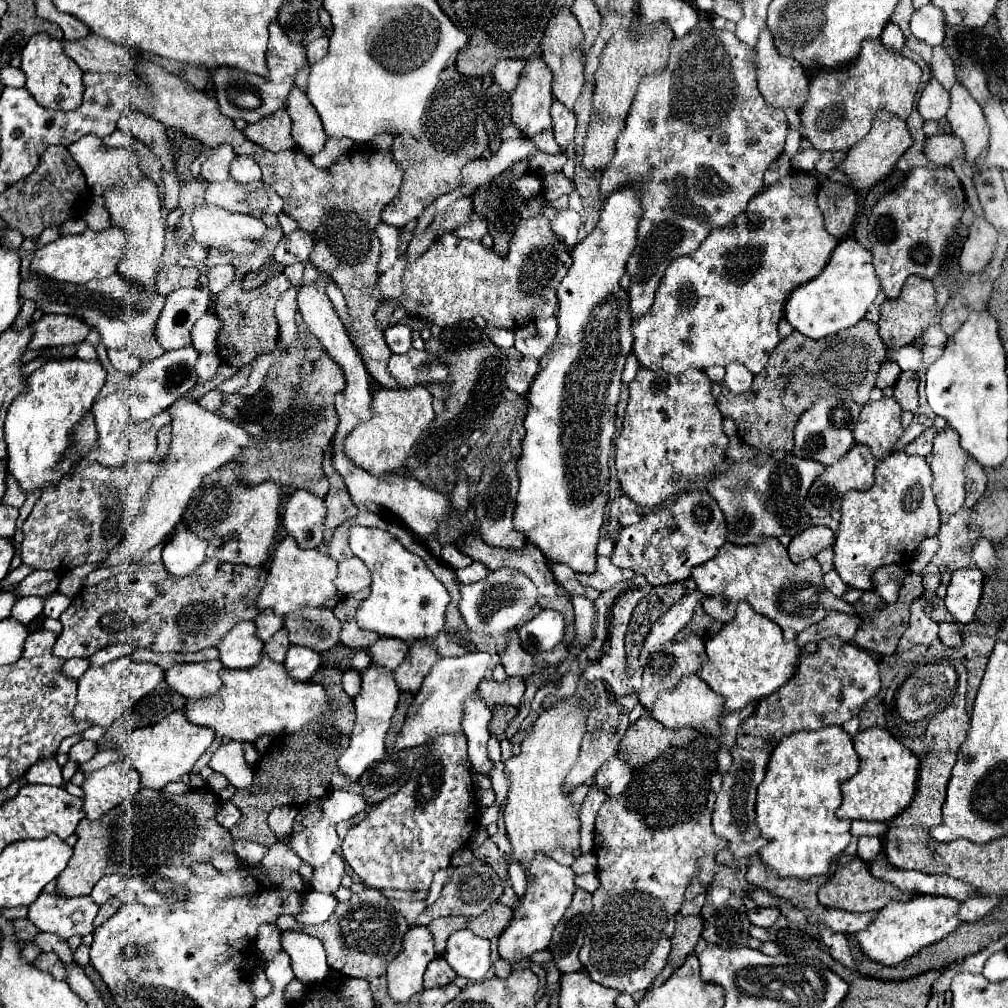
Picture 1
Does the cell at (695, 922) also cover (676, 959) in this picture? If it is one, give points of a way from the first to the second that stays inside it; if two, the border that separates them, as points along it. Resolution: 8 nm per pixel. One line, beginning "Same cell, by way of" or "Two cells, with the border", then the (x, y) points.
Same cell, by way of (689, 944)

